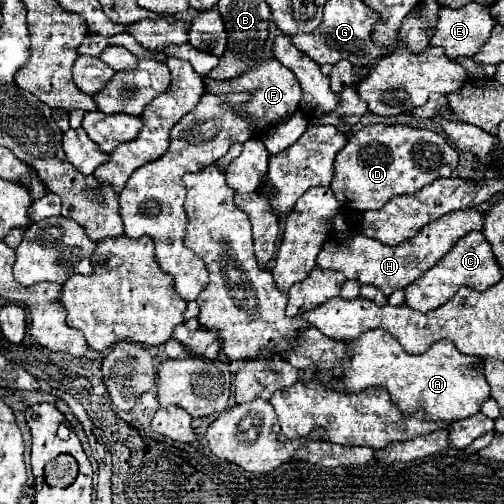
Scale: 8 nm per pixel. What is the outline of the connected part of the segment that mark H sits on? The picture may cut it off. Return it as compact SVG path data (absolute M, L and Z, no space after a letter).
M469 208L469 210L455 210L439 220L427 224L415 238L399 244L399 246L385 246L373 238L367 238L355 230L349 232L335 232L329 236L329 240L323 244L321 254L317 256L317 266L323 270L339 270L347 276L347 280L357 280L361 284L371 284L379 288L385 296L393 294L395 290L401 290L409 286L413 280L417 280L423 272L427 272L439 258L443 258L459 238L473 230L483 228L485 214Z

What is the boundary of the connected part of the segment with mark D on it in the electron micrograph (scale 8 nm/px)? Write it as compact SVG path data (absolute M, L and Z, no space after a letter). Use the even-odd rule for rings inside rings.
M365 126L349 136L345 148L335 158L335 176L331 190L341 208L365 212L383 208L391 198L415 194L437 178L451 176L457 168L457 150L439 134L411 126Z

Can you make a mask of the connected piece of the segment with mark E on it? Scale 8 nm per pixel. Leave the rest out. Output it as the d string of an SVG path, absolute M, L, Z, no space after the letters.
M471 2L459 10L441 8L431 46L441 46L451 60L459 56L475 56L489 40L493 26L495 22L489 8L481 4Z

